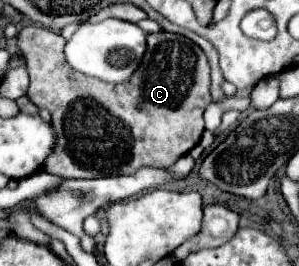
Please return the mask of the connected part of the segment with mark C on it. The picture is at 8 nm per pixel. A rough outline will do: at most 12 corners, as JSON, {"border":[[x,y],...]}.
{"border":[[147,35],[131,81],[77,73],[65,39],[17,37],[63,179],[169,167],[211,103],[205,53]]}

